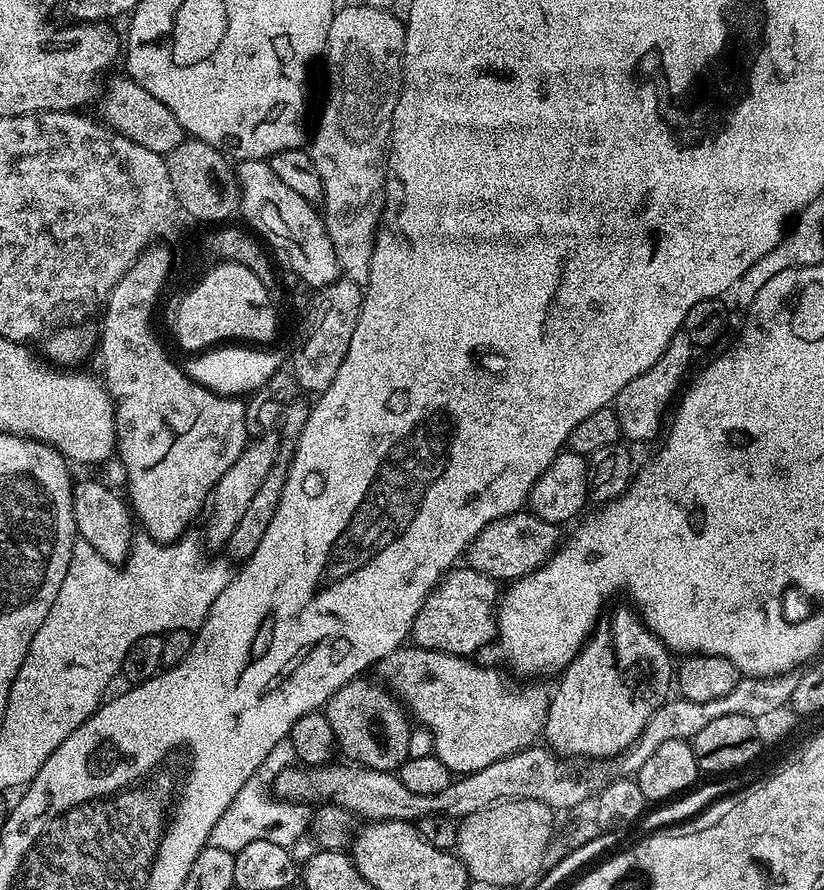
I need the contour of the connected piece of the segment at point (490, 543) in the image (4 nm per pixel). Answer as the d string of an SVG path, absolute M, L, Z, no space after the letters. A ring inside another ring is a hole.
M521 510L488 524L474 537L466 553L467 567L486 574L497 582L519 580L538 570L556 553L562 543L561 529L555 524Z

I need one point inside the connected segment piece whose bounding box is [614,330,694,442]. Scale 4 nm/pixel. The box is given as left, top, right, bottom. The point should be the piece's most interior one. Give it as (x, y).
(641, 405)

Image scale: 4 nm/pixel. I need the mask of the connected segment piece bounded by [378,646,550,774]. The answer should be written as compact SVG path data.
M400 646L378 665L379 679L399 697L415 723L428 729L434 738L435 756L446 762L454 774L477 772L515 752L533 747L541 739L548 717L549 689L524 688L515 692L494 669L479 668L472 662L462 656L452 656L449 652L435 652L433 648Z

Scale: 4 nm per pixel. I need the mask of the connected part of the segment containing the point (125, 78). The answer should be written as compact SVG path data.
M127 74L116 76L108 84L108 89L103 89L99 97L99 119L112 131L130 138L130 142L138 142L138 146L146 146L146 150L167 154L174 150L186 139L184 128L174 118L174 114L154 94L147 92L139 82Z

